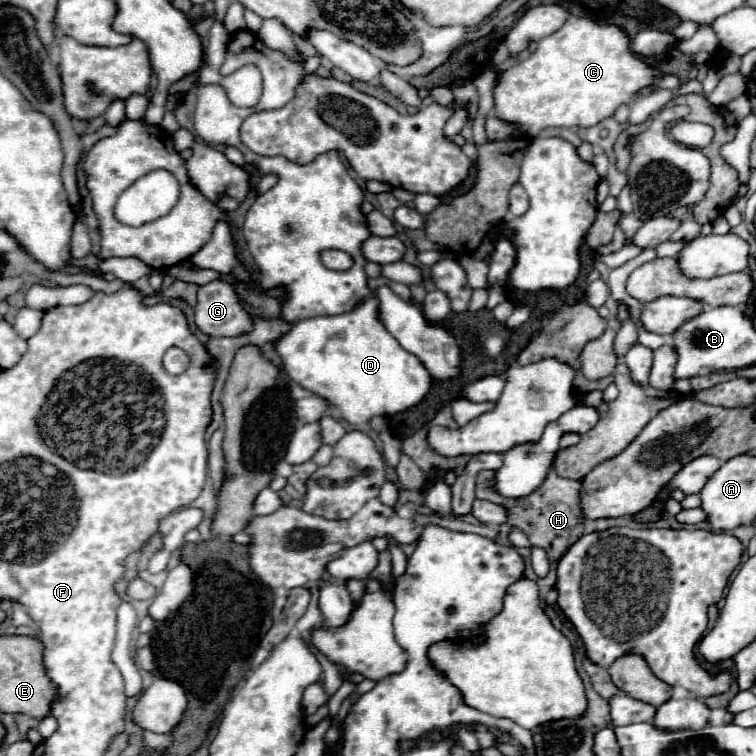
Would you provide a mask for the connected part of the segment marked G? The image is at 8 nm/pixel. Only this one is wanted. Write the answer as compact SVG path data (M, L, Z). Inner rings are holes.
M220 280L198 288L194 324L208 336L238 336L252 328L250 316L238 304L232 286Z

